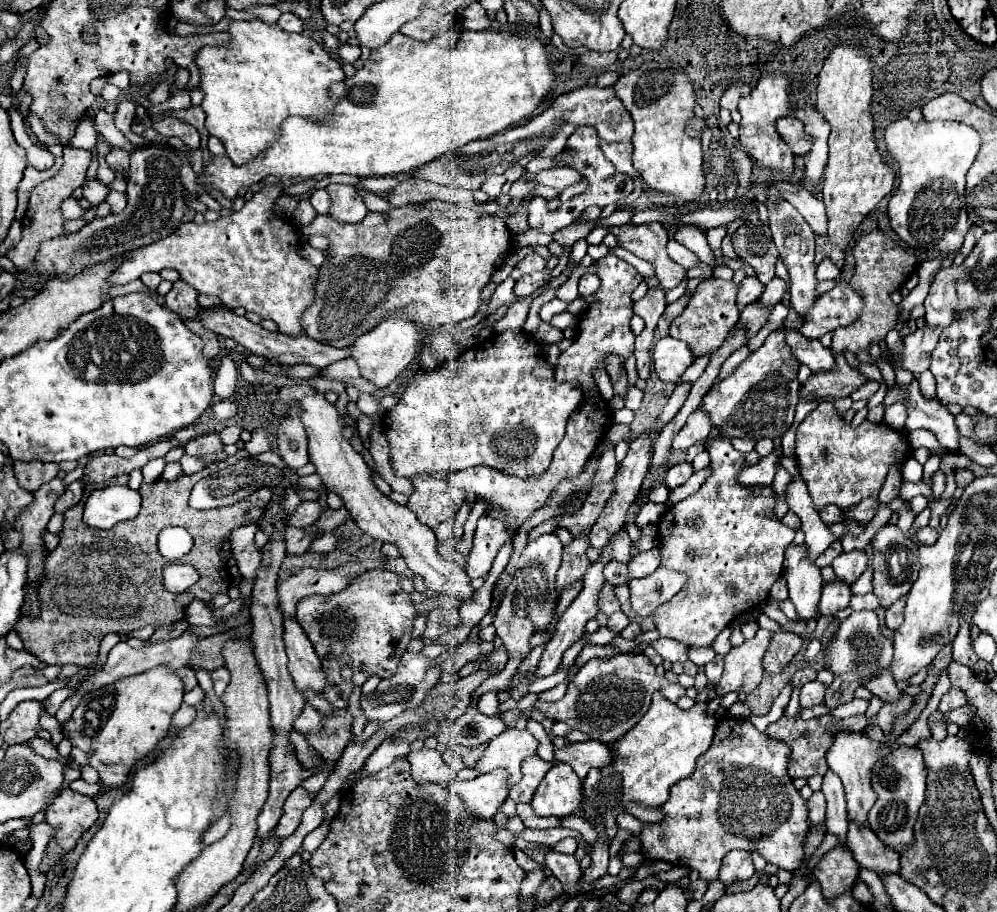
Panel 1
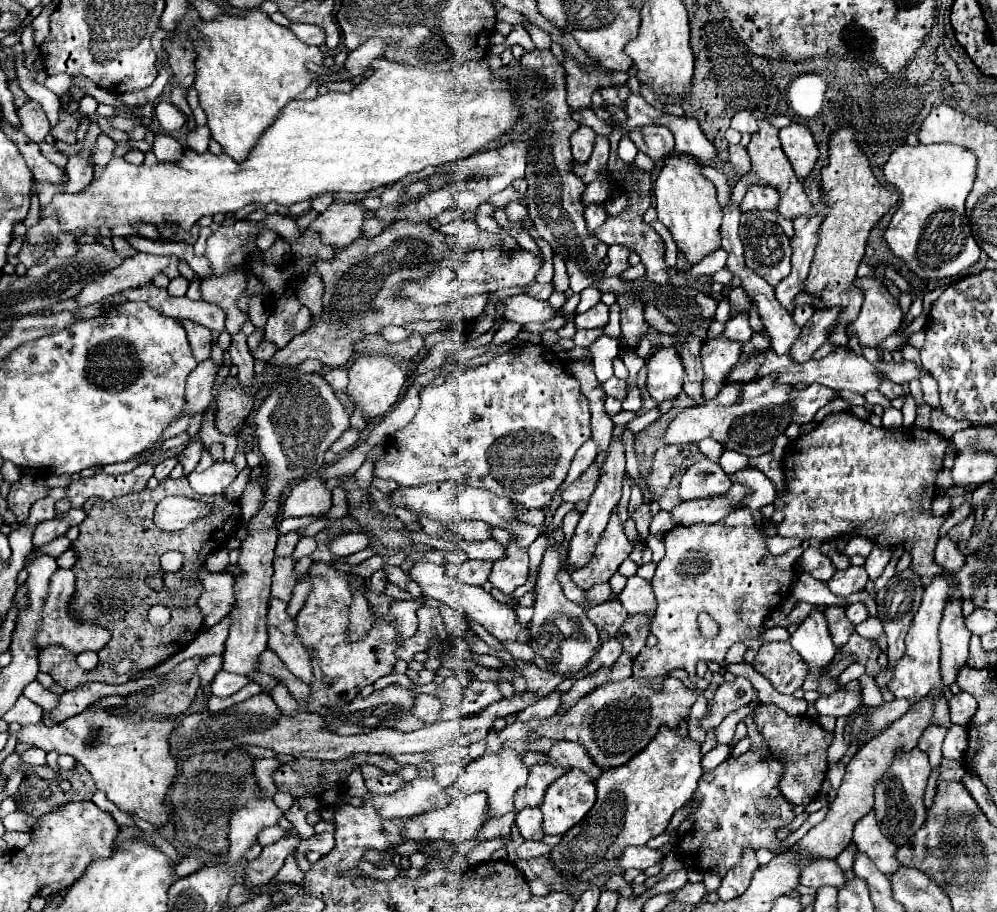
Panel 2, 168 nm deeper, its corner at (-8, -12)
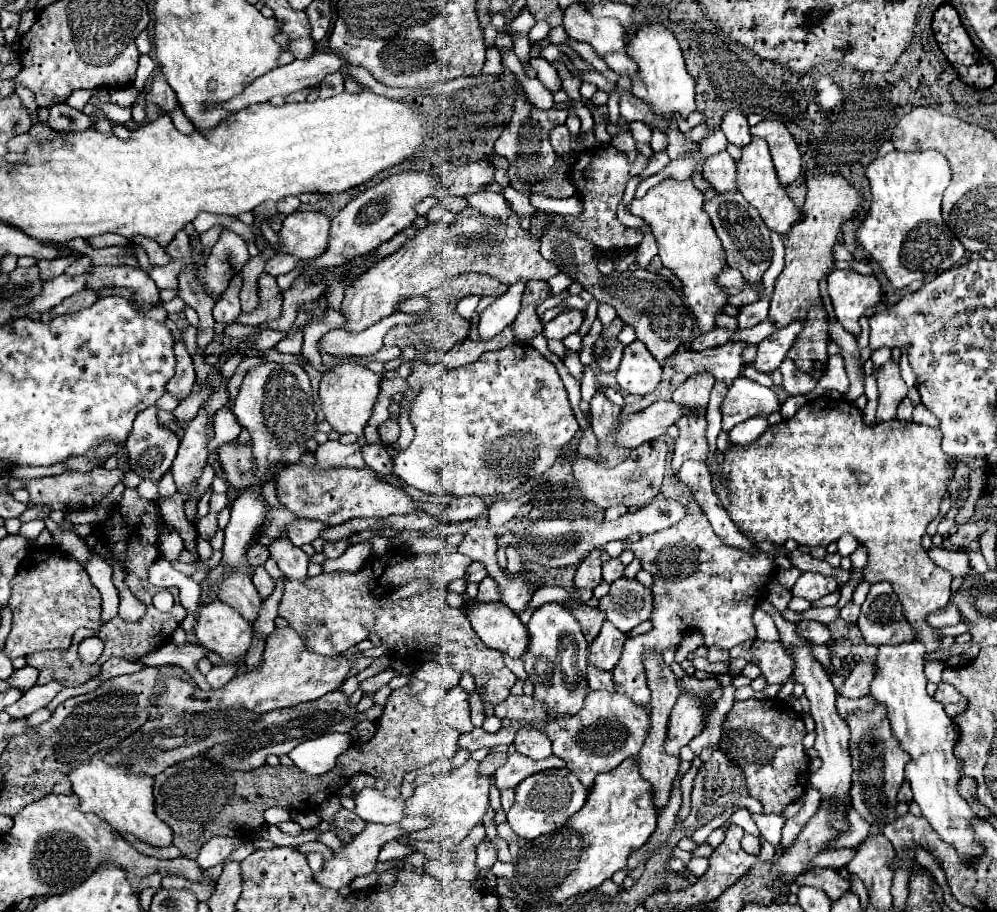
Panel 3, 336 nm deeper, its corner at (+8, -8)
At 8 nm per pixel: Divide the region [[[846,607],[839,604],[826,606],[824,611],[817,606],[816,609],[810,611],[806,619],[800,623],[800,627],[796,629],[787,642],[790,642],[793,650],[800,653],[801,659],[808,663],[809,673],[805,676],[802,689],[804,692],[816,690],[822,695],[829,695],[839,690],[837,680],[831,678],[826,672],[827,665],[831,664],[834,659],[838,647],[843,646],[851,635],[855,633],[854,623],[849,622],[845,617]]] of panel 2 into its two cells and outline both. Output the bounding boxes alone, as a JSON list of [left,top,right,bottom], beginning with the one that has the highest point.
[[824,604,855,646],[787,606,839,695]]

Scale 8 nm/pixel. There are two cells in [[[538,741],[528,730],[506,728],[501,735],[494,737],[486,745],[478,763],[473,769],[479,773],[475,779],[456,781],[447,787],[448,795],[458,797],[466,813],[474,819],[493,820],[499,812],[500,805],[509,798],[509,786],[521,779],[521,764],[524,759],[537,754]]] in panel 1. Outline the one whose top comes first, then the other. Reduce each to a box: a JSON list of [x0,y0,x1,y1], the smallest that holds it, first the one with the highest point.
[[473,728,538,786],[447,770,509,820]]

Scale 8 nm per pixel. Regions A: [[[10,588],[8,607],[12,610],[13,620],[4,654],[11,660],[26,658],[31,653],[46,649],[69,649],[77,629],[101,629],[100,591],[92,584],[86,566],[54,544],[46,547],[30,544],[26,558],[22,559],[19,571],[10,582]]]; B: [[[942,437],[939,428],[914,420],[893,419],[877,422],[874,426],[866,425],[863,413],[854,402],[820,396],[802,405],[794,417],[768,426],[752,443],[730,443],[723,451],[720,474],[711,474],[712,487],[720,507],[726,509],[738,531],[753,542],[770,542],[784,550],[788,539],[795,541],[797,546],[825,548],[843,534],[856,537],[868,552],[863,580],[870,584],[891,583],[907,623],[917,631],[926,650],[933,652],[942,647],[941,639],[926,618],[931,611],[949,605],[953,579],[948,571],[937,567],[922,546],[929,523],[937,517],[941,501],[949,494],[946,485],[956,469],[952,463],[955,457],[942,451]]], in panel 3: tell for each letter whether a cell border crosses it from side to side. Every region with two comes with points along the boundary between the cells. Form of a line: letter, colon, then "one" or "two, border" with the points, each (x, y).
A: one
B: one

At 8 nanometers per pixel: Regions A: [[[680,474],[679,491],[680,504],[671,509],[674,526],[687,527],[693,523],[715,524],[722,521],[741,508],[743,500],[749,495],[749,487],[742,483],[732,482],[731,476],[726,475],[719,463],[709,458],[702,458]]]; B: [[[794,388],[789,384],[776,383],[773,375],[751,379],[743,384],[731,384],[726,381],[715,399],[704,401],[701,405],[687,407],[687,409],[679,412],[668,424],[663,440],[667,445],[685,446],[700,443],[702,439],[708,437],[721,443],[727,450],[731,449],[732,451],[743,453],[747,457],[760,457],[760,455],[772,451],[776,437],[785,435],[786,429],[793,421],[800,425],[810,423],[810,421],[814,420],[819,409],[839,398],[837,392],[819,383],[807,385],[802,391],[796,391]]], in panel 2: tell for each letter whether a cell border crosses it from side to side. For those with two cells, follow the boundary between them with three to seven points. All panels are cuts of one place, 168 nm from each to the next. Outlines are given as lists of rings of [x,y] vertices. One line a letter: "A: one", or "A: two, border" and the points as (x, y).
A: two, border (732, 482), (725, 493), (683, 500), (681, 502)
B: two, border (794, 389), (790, 394), (792, 403), (791, 418), (793, 420)

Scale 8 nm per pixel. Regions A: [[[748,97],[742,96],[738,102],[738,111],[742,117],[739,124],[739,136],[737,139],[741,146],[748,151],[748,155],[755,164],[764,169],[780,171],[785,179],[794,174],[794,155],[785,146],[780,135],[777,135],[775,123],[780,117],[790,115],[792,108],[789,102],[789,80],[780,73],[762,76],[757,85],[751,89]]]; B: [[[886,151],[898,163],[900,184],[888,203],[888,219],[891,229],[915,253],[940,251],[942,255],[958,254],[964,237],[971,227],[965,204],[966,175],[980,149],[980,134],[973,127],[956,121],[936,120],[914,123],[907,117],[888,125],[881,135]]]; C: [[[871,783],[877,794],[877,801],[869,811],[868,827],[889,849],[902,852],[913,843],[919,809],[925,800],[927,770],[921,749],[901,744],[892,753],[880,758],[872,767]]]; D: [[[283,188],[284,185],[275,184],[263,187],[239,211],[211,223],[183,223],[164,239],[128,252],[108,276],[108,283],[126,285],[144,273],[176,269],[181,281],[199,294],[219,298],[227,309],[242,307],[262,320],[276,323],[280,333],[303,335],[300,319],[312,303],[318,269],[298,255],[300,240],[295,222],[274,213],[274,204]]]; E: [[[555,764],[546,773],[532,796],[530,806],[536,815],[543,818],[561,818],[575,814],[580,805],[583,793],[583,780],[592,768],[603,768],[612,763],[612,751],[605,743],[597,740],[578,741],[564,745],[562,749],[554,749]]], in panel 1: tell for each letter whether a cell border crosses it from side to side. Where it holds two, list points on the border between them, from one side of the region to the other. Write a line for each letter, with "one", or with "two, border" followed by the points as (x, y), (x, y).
A: one
B: one
C: one
D: one
E: two, border (555, 762), (566, 762), (582, 780)

